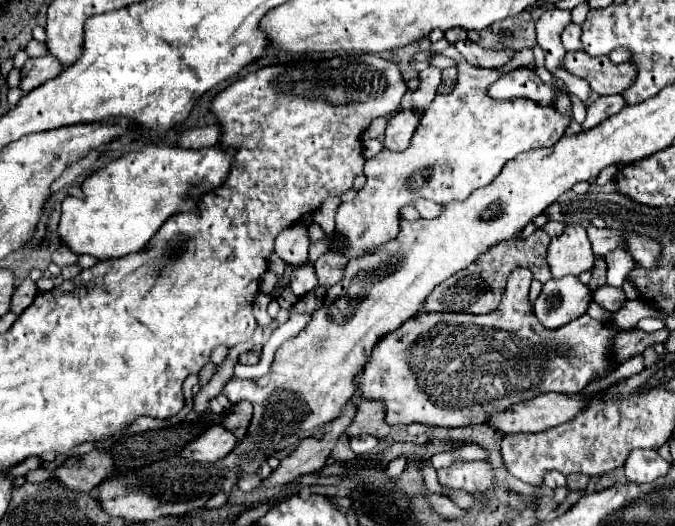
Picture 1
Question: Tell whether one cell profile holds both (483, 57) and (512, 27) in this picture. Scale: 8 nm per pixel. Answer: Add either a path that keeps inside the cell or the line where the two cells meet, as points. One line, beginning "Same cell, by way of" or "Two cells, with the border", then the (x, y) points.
Two cells, with the border (468, 39), (475, 42), (475, 44), (481, 45), (485, 48), (509, 49), (515, 50), (516, 52)

